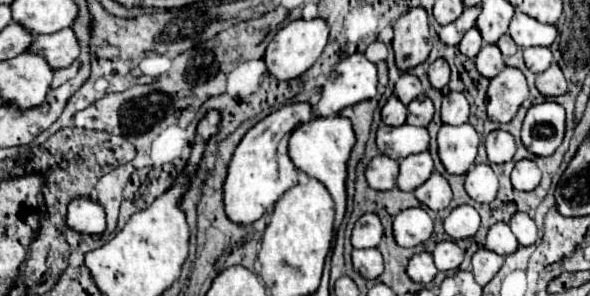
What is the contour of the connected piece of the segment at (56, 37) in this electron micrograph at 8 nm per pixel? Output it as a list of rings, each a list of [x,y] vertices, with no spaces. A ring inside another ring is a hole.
[[[63,29],[51,35],[39,35],[35,39],[35,47],[31,51],[39,51],[39,55],[47,57],[51,67],[63,69],[69,67],[79,57],[79,39],[73,29]]]

